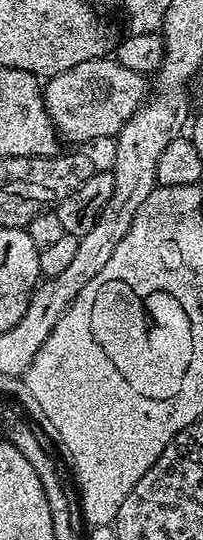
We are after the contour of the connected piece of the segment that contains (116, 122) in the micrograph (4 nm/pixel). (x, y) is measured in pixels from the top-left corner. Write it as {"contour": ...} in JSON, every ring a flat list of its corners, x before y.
{"contour":[[111,56,95,57,47,78,42,85,44,106,65,142,112,139,149,96,150,85,144,81,147,81,145,74,122,67]]}

